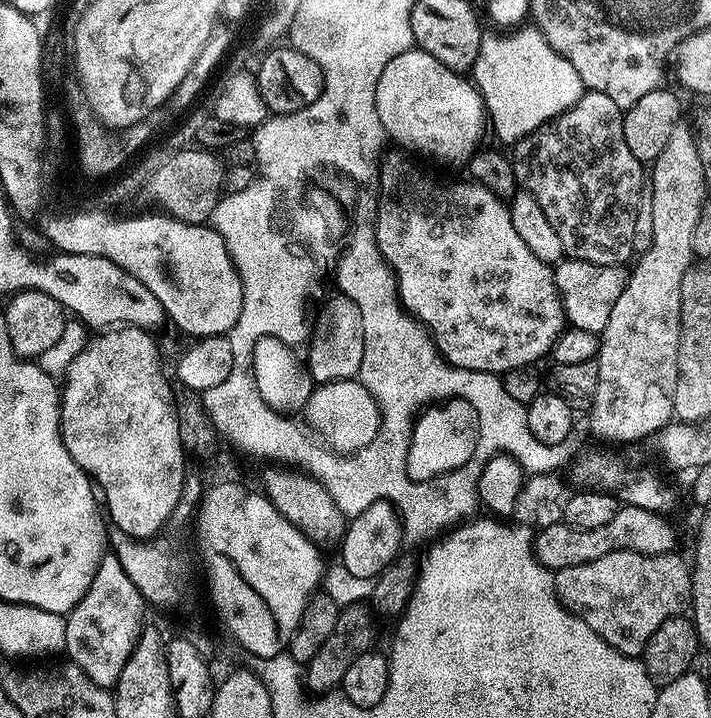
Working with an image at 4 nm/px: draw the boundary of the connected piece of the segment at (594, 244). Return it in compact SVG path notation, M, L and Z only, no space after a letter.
M591 90L585 91L576 103L572 104L565 112L560 112L552 120L545 121L533 130L526 133L510 148L510 161L512 164L513 174L516 175L516 183L521 189L528 191L538 202L538 206L542 208L542 214L546 216L550 222L550 226L554 228L554 234L558 234L559 241L564 247L565 257L574 260L585 260L591 264L611 264L617 263L616 259L620 256L620 251L627 246L632 240L632 191L640 184L640 168L641 161L634 158L634 154L630 154L630 150L623 146L615 148L612 145L612 136L614 140L614 128L608 125L608 115L617 111L614 102L610 102L610 98L606 98L606 94L594 92Z

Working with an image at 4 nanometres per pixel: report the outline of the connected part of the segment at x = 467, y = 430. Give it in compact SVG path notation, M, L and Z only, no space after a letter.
M425 395L408 424L406 444L410 449L411 478L426 478L432 472L472 460L472 448L480 444L480 428L484 428L484 424L480 424L480 412L476 412L468 400L460 400L460 396Z

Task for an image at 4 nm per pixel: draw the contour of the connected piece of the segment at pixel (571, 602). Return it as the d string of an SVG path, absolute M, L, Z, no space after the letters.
M611 552L602 554L602 558L594 558L594 562L582 562L582 566L566 566L554 572L556 596L561 604L573 612L602 642L614 646L627 656L643 657L646 642L650 642L650 634L666 622L666 618L679 616L689 607L692 598L692 574L689 565L677 554L663 556L647 556L637 552Z

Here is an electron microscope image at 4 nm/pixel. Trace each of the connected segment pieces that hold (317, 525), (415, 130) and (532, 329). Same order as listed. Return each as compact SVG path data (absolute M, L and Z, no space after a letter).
M272 466L264 476L263 495L268 497L278 510L302 533L308 541L316 546L322 544L332 544L343 541L346 531L346 517L342 510L333 502L330 493L320 485L320 481L315 476L303 470L289 470L284 466Z
M413 46L409 52L398 54L382 70L376 87L376 113L384 127L385 137L412 152L445 160L448 164L463 165L481 147L480 139L486 132L484 100L476 91L475 83L461 73L451 72L438 58Z
M390 169L388 177L384 181L381 179L378 184L376 245L380 247L381 256L388 261L388 267L392 269L396 277L400 303L428 329L432 339L436 341L437 348L440 349L440 355L456 368L503 374L515 368L535 365L537 363L535 360L540 360L543 356L547 357L551 353L560 333L566 328L564 306L560 303L560 293L556 290L553 269L549 265L543 264L538 258L534 258L534 254L530 254L530 248L522 242L522 238L518 238L518 232L514 230L508 213L509 205L480 184L467 183L436 184L432 188L432 184L428 180L400 180L399 170Z

